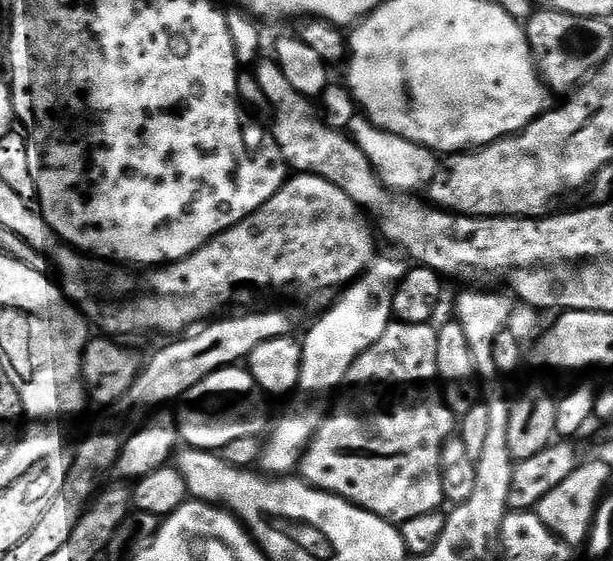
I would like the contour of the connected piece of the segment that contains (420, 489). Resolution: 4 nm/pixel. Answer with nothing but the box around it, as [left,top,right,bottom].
[300,322,456,526]

